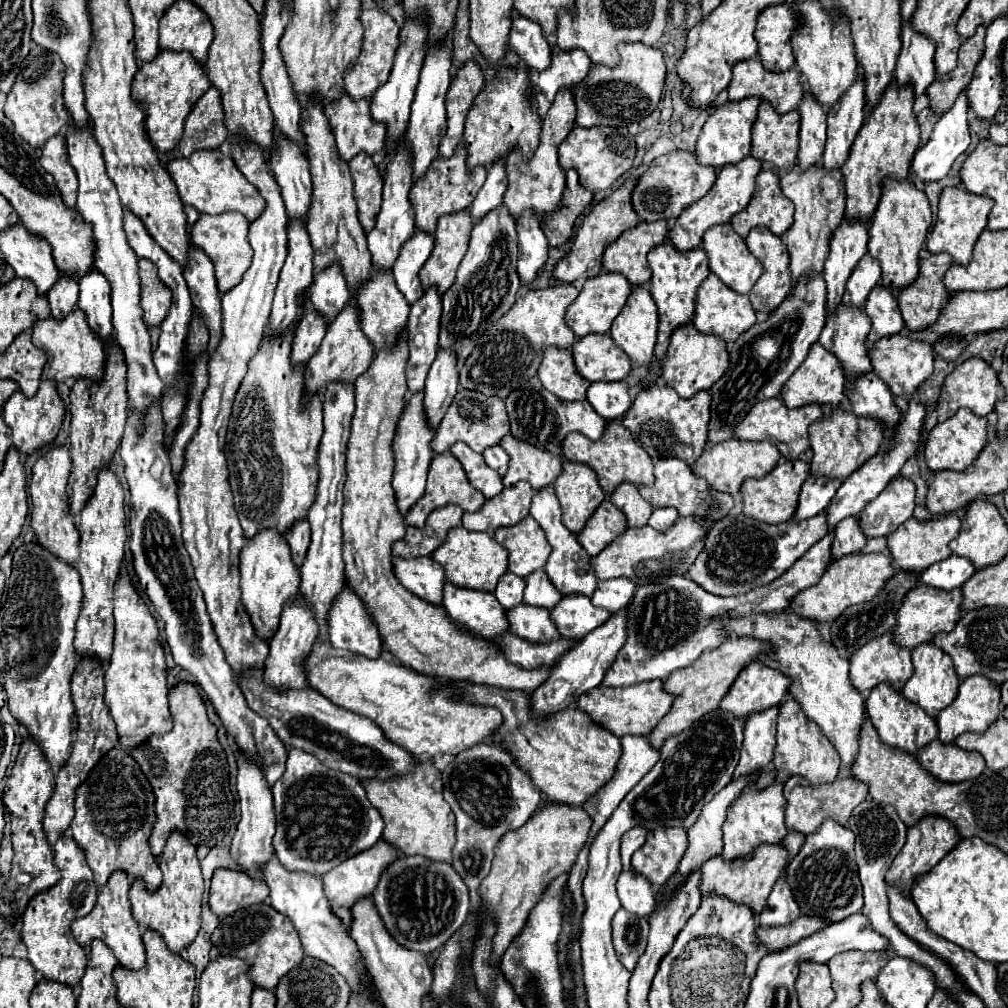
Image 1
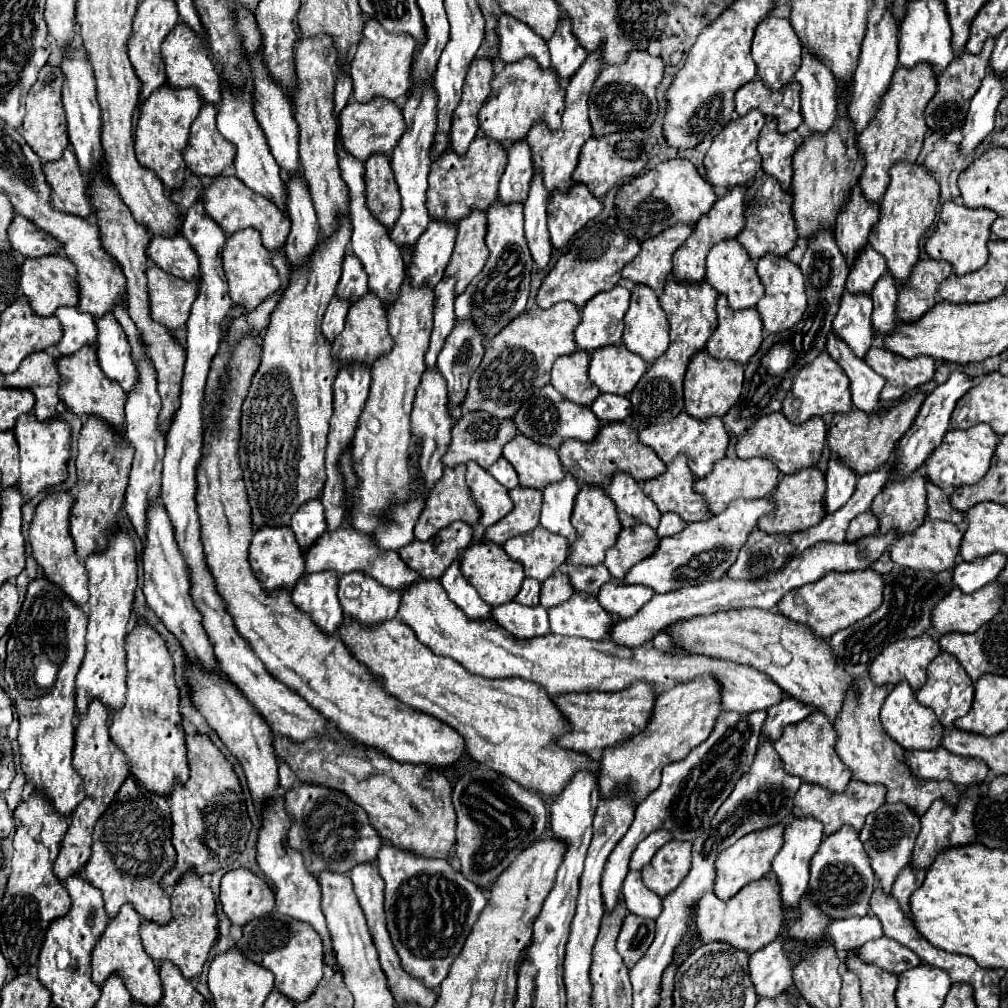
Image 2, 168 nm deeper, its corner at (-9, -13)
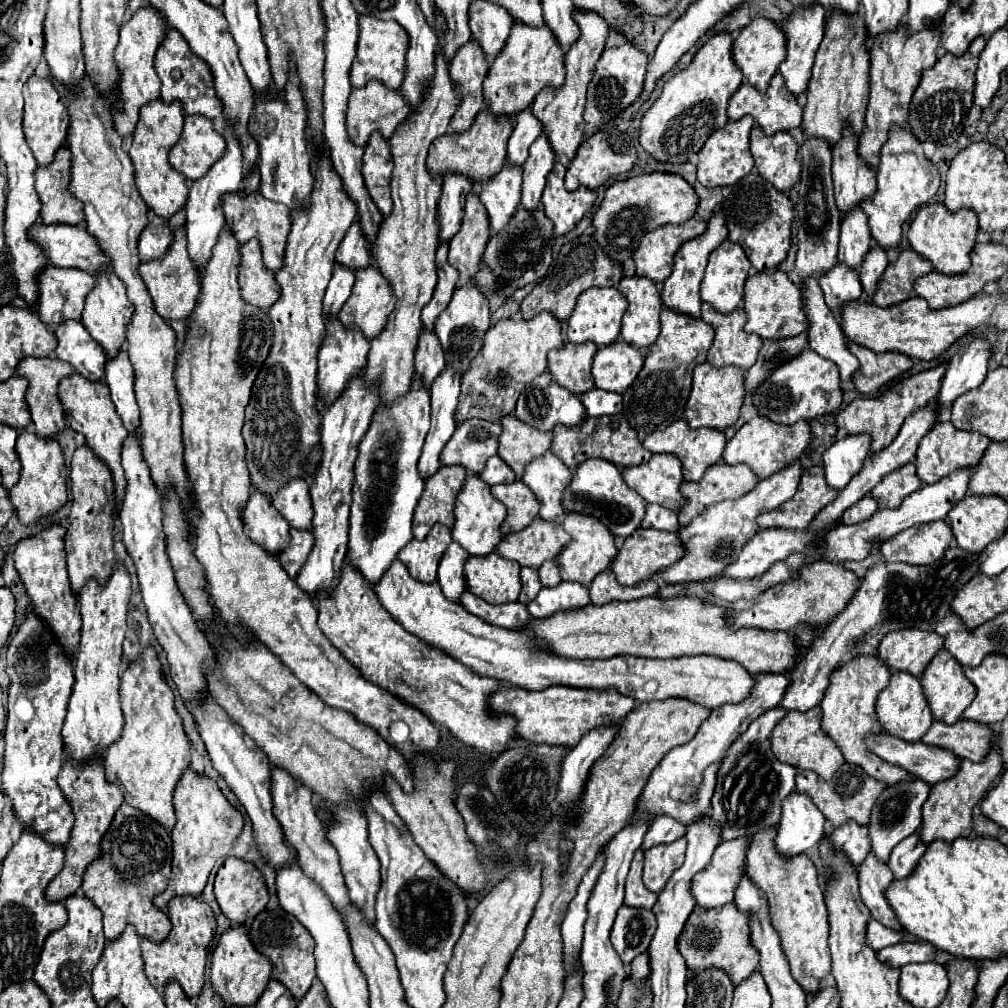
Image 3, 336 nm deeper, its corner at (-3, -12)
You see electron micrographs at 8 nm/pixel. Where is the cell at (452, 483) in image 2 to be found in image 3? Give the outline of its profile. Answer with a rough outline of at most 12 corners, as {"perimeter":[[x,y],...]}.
{"perimeter":[[439,467],[425,481],[413,535],[435,523],[453,527],[453,503],[467,471]]}

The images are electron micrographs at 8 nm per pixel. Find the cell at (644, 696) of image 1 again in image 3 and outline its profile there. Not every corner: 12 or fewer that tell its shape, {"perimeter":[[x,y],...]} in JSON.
{"perimeter":[[503,685],[495,715],[519,739],[573,747],[617,725],[635,699],[617,689]]}

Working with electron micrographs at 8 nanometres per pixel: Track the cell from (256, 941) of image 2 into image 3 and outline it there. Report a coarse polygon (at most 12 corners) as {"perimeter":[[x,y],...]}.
{"perimeter":[[283,907],[249,925],[273,979],[299,1001],[315,979],[313,937]]}

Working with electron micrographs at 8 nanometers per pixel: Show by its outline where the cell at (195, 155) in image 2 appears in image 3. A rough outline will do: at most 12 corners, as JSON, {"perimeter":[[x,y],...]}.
{"perimeter":[[187,115],[169,163],[203,177],[227,141],[201,115]]}

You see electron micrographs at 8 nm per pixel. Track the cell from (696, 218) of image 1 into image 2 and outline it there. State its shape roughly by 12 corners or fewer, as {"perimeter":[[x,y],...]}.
{"perimeter":[[745,186],[719,198],[673,254],[673,278],[701,284],[713,244],[743,226]]}

